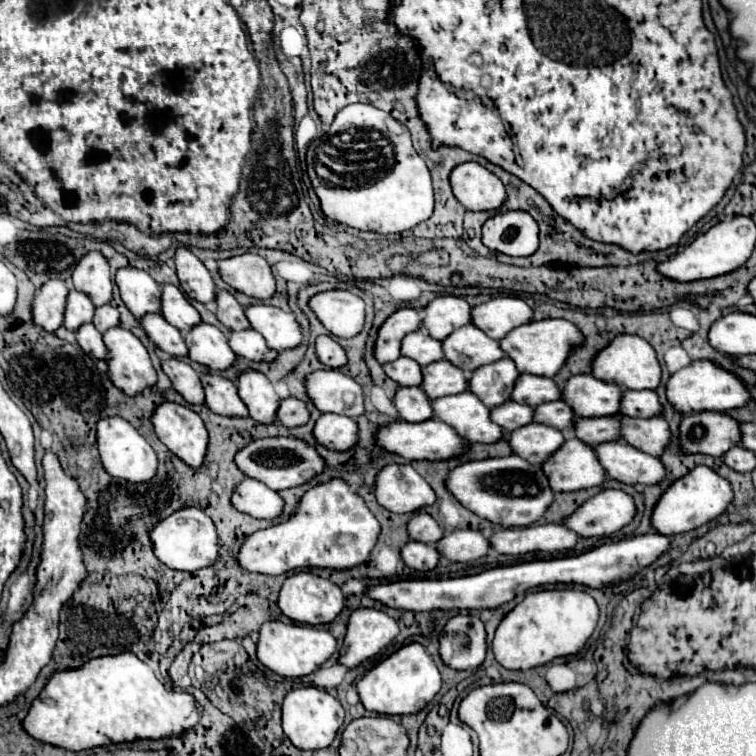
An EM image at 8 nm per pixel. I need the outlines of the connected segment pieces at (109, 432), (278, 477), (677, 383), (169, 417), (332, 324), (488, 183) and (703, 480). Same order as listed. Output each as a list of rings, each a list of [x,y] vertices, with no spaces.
[[[115,415],[115,417],[105,417],[97,421],[97,447],[99,447],[101,463],[109,475],[127,479],[131,483],[143,483],[153,479],[157,469],[157,455],[151,449],[151,445],[123,417]]]
[[[267,437],[267,439],[253,439],[247,447],[235,453],[235,465],[243,471],[243,475],[265,483],[273,491],[297,487],[323,469],[323,459],[315,453],[311,445],[293,437]]]
[[[695,361],[683,369],[679,369],[667,381],[667,401],[673,405],[677,413],[701,413],[701,411],[727,411],[735,407],[743,407],[749,401],[749,393],[745,385],[729,371],[717,367],[713,361]]]
[[[161,403],[151,413],[155,435],[189,467],[199,467],[207,449],[207,429],[201,417],[183,405]]]
[[[321,291],[309,301],[321,325],[335,337],[355,337],[365,319],[365,303],[349,291]]]
[[[463,163],[451,171],[451,187],[457,201],[469,211],[499,209],[505,203],[503,183],[479,163]]]
[[[697,465],[691,473],[677,479],[675,483],[671,483],[665,489],[665,493],[659,497],[659,501],[651,513],[651,527],[657,533],[665,533],[665,537],[671,537],[677,533],[687,533],[687,531],[693,531],[693,529],[705,525],[707,521],[715,519],[717,515],[721,515],[729,507],[731,501],[733,501],[731,485],[723,477],[719,477],[713,469],[709,469],[705,465]]]

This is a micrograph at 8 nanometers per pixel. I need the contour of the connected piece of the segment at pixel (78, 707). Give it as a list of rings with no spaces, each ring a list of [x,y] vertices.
[[[125,651],[109,657],[95,657],[93,661],[81,665],[81,669],[57,669],[57,673],[47,679],[41,693],[33,699],[21,725],[33,739],[71,751],[83,751],[133,739],[159,739],[167,735],[181,735],[185,729],[197,725],[199,717],[201,709],[195,705],[193,695],[183,691],[169,691],[163,683],[157,681],[155,673],[137,655]]]

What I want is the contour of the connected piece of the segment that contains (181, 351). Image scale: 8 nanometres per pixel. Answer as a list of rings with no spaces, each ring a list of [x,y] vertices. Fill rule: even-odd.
[[[147,313],[145,317],[139,319],[141,327],[145,329],[147,337],[165,353],[169,353],[171,357],[185,357],[187,355],[187,347],[185,341],[181,337],[181,331],[175,329],[173,325],[169,325],[159,313]]]

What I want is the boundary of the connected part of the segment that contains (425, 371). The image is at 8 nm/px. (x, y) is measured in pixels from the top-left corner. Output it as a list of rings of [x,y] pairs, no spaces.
[[[435,361],[421,367],[421,375],[425,381],[421,387],[429,393],[429,399],[455,395],[467,389],[467,379],[459,367],[453,367],[449,361]]]

